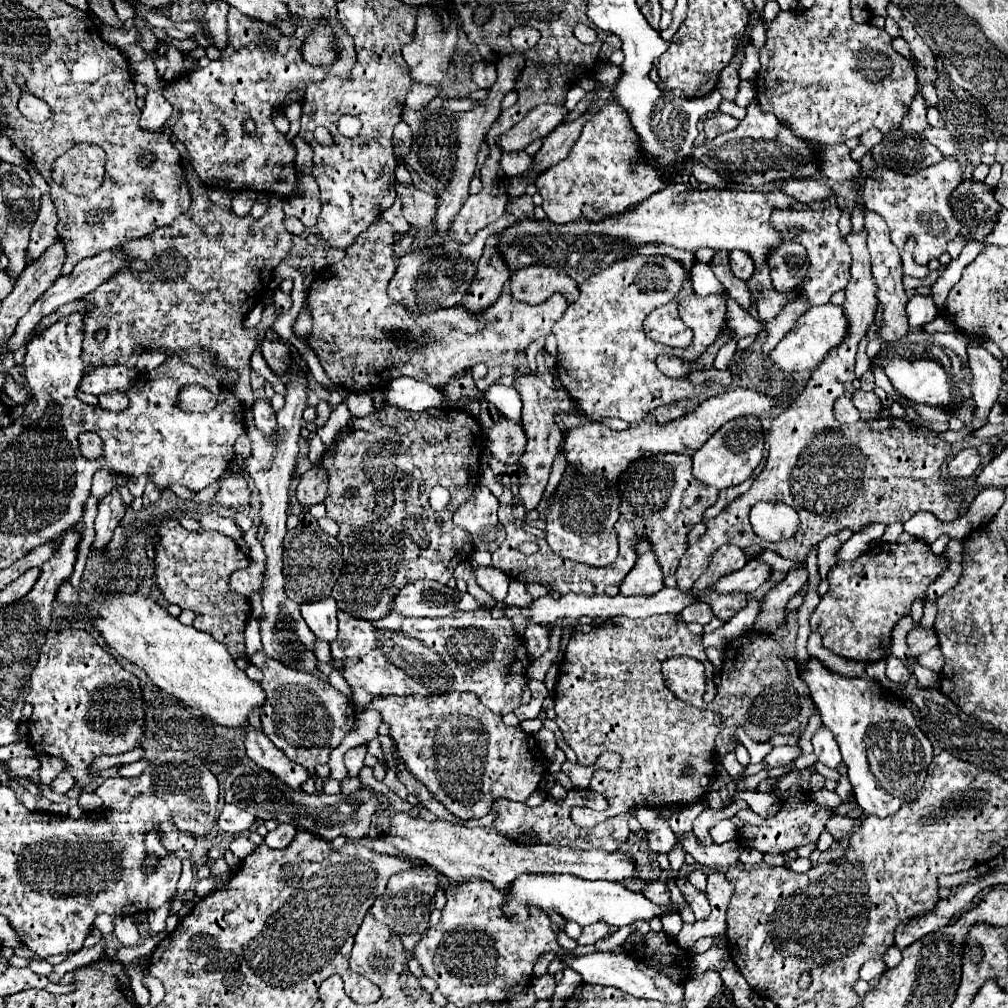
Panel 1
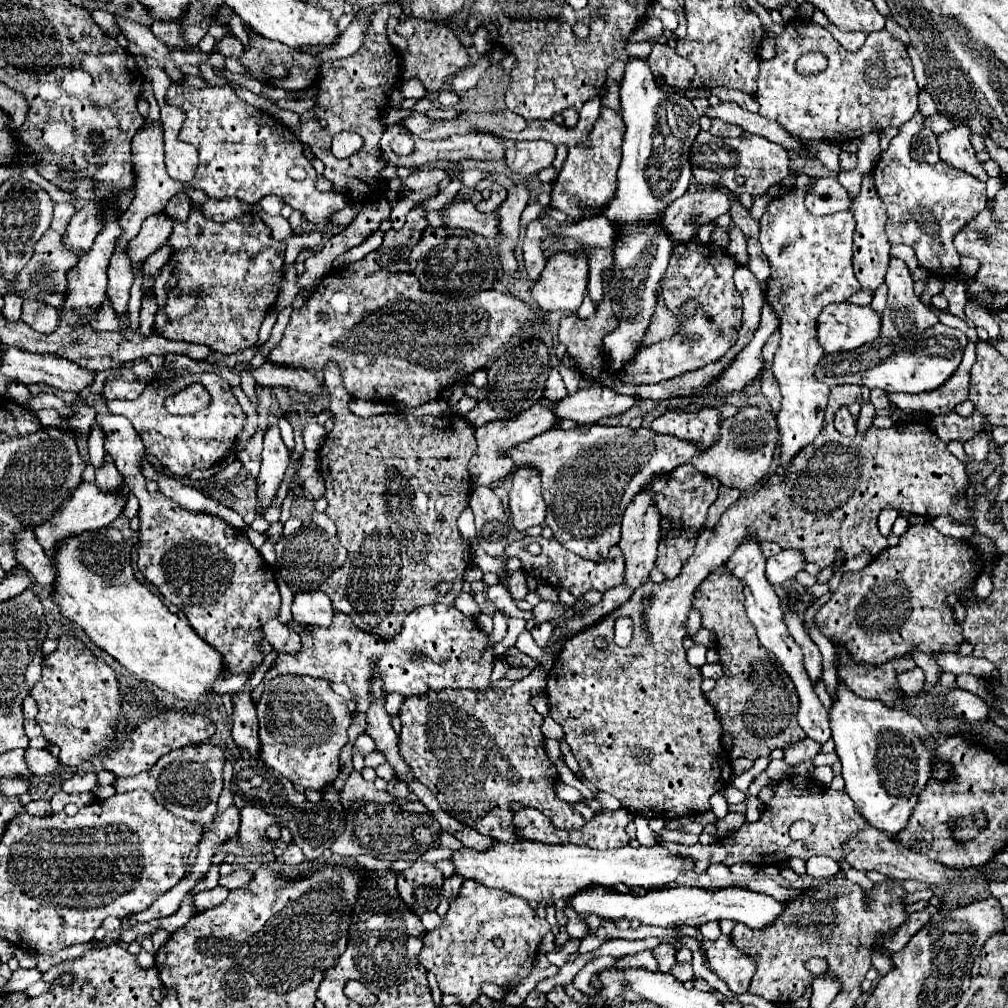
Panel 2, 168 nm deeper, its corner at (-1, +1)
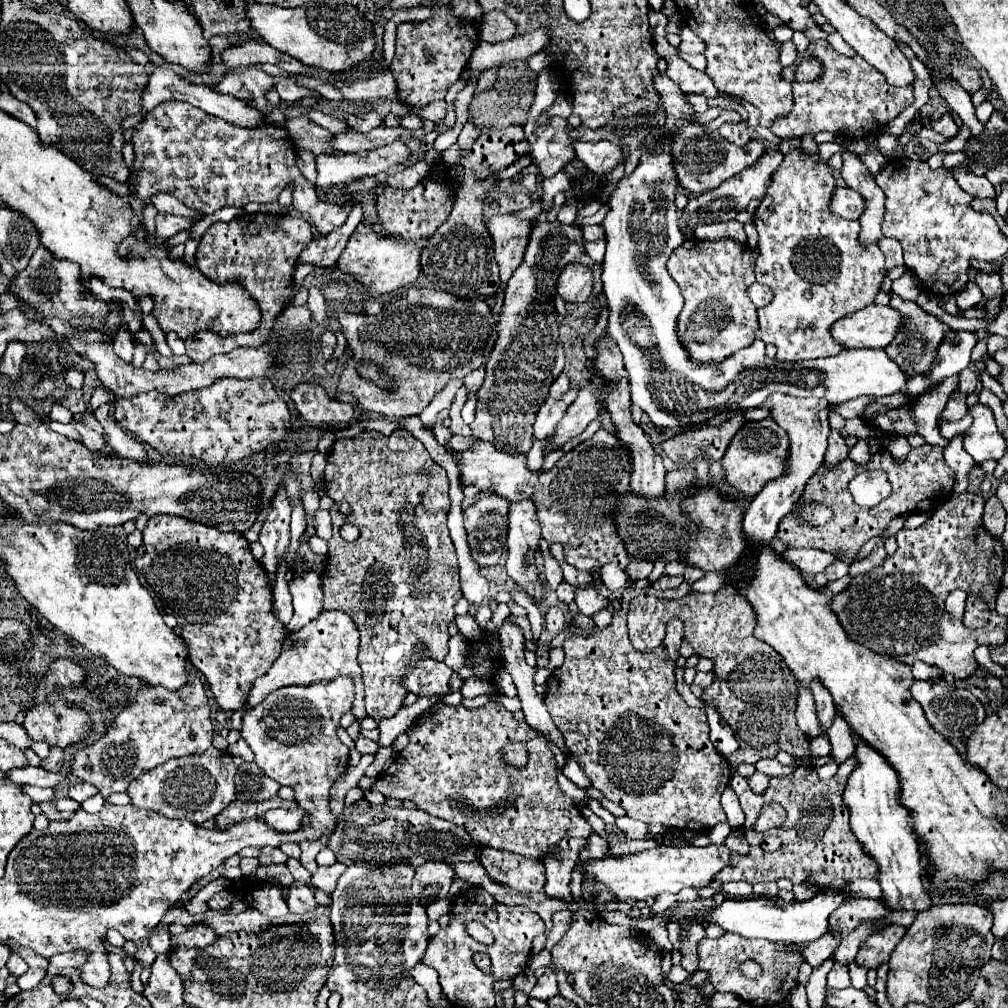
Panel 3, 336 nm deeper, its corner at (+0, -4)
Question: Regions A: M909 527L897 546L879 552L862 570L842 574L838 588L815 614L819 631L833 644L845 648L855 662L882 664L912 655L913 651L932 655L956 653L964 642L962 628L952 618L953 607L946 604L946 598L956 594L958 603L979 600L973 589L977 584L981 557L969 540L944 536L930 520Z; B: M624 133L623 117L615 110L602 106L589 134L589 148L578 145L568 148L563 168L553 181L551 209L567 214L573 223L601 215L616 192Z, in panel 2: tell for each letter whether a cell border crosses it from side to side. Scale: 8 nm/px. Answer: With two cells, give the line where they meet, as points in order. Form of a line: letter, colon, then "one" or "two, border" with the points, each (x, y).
A: one
B: one

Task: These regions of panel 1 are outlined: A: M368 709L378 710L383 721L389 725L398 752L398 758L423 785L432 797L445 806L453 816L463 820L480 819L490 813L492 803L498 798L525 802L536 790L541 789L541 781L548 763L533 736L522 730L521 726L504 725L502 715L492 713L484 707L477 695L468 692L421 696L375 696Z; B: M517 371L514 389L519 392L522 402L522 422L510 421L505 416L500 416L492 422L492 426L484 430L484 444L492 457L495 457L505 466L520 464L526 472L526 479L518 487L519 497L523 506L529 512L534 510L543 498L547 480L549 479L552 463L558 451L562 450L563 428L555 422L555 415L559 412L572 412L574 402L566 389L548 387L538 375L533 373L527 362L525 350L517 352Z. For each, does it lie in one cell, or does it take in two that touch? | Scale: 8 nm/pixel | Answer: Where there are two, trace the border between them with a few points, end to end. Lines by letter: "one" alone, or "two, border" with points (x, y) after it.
A: one
B: two, border (521, 423), (526, 441), (520, 463)

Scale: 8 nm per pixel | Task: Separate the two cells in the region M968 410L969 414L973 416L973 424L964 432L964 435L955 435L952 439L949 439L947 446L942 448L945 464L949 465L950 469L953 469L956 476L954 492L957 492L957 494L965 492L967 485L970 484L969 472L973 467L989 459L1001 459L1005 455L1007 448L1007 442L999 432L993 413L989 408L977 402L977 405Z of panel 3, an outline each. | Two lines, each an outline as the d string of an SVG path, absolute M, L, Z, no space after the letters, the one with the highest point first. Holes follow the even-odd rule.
M978 402L968 410L974 421L964 432L964 451L971 456L976 465L989 459L1001 459L1006 453L1007 442L997 428L993 413Z
M963 434L955 435L952 439L949 439L947 446L942 448L945 464L953 469L956 476L954 492L957 492L957 494L965 492L967 485L970 484L969 472L973 467L976 467L971 456L964 451L963 440Z

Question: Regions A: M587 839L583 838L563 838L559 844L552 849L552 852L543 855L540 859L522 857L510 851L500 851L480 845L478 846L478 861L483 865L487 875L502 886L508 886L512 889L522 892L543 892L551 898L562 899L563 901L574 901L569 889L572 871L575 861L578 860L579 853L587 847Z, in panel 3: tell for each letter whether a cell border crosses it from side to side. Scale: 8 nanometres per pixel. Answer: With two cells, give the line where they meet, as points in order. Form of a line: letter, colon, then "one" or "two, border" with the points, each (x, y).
A: two, border (540, 859), (544, 867), (545, 881), (543, 889)

